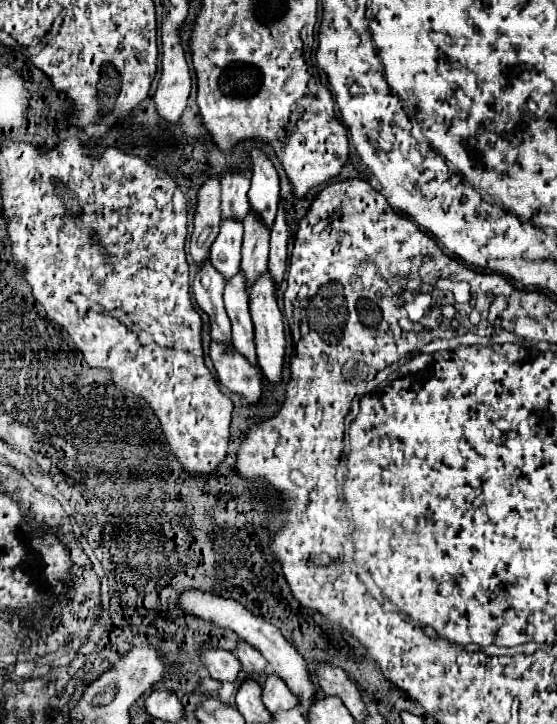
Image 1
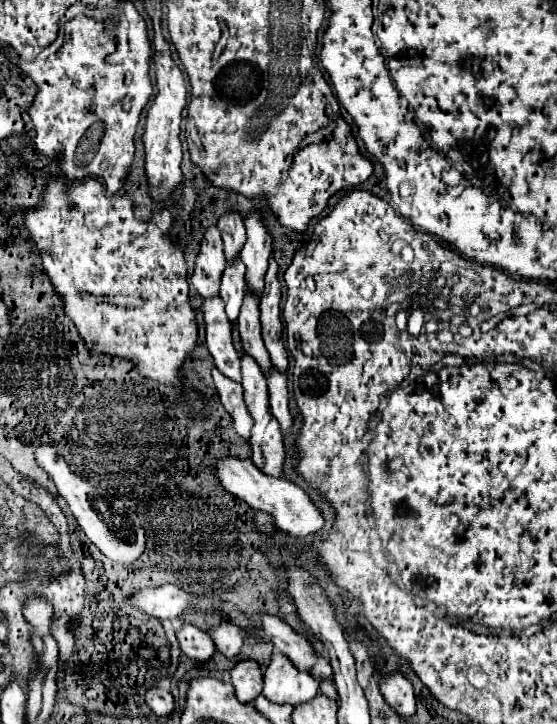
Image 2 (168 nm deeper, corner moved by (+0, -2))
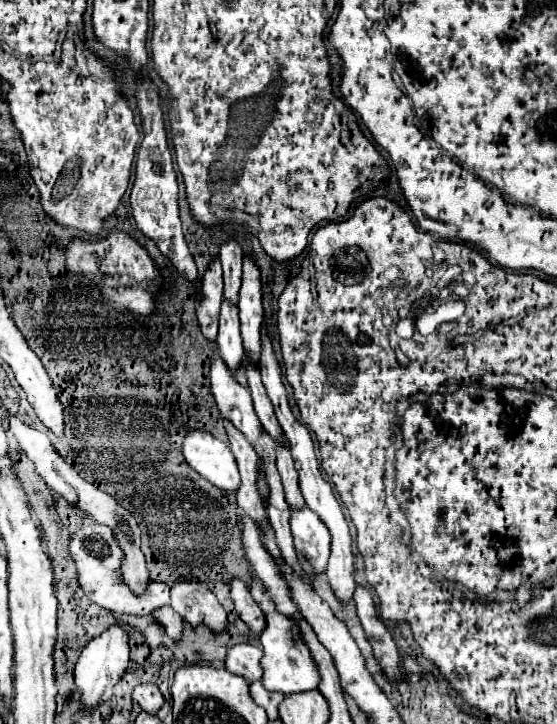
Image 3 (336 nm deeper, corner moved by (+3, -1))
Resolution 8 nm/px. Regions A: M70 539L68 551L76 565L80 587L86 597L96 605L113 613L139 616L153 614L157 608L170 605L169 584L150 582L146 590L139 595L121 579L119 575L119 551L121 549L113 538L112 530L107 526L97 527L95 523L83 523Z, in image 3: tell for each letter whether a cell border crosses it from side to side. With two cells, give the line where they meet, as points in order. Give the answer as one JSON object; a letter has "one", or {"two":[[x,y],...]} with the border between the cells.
{"A":"one"}

